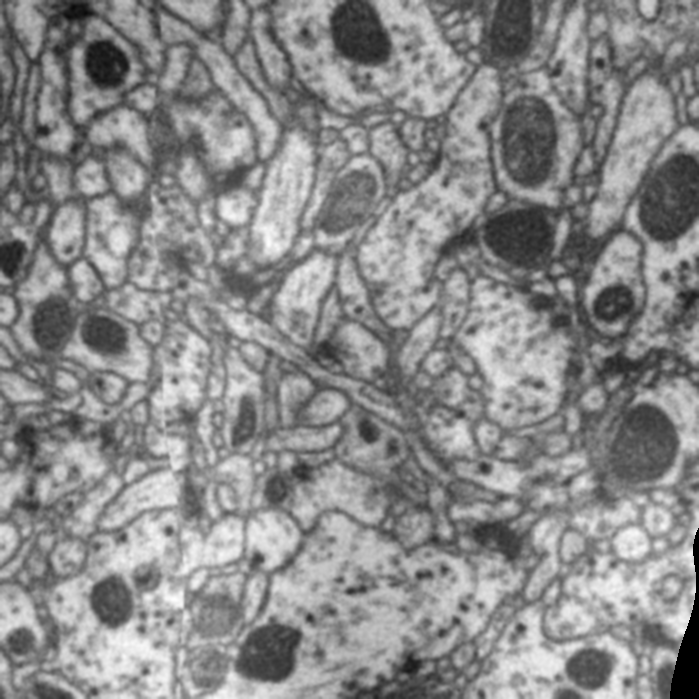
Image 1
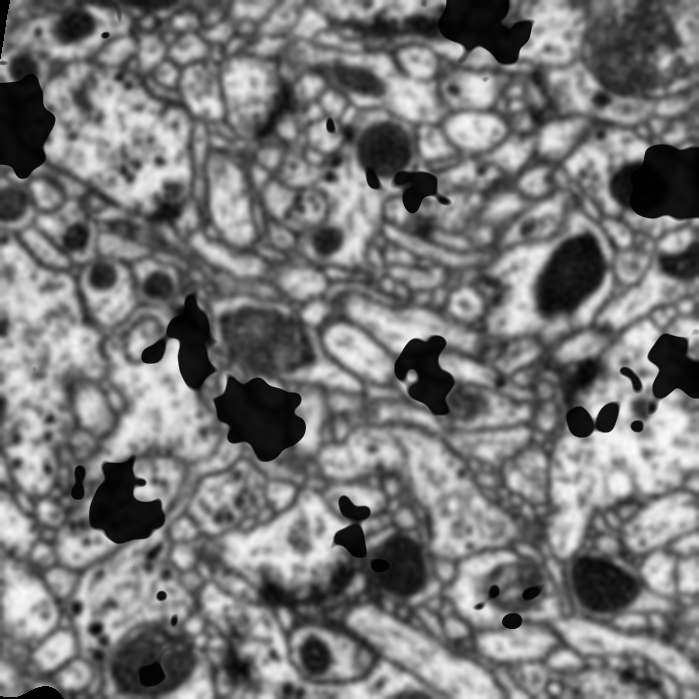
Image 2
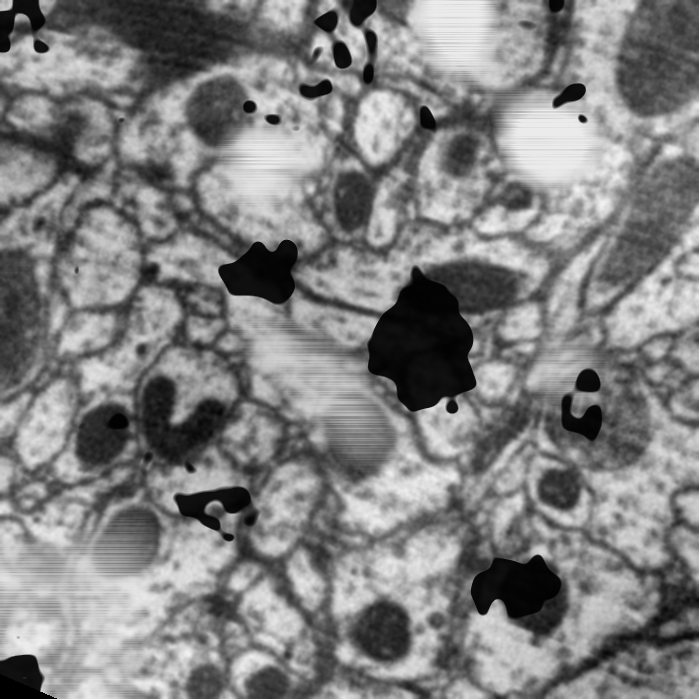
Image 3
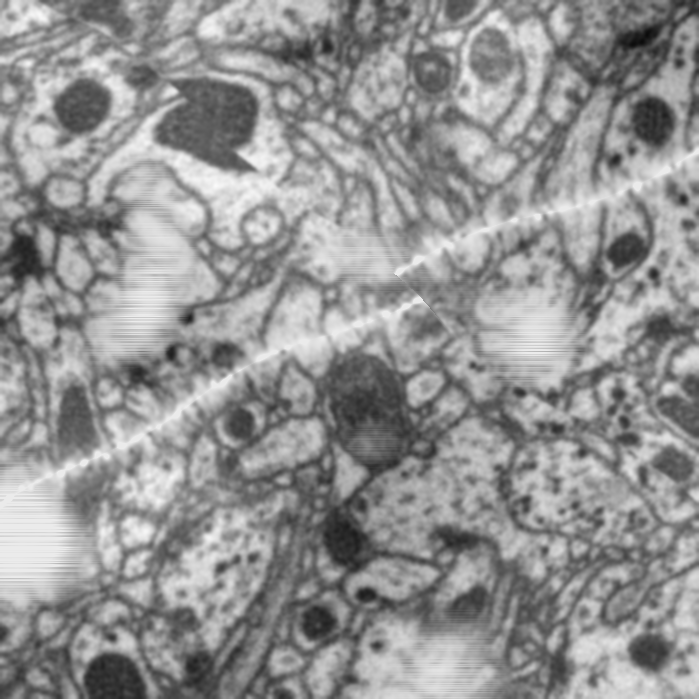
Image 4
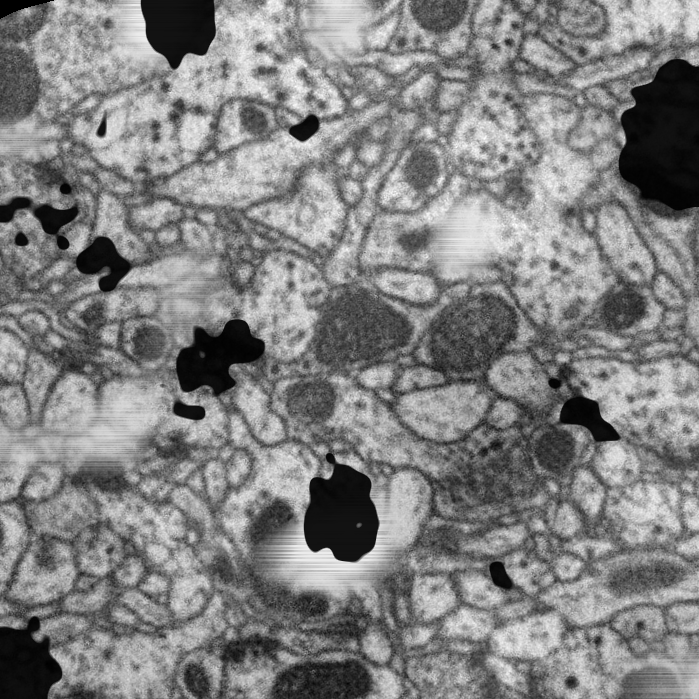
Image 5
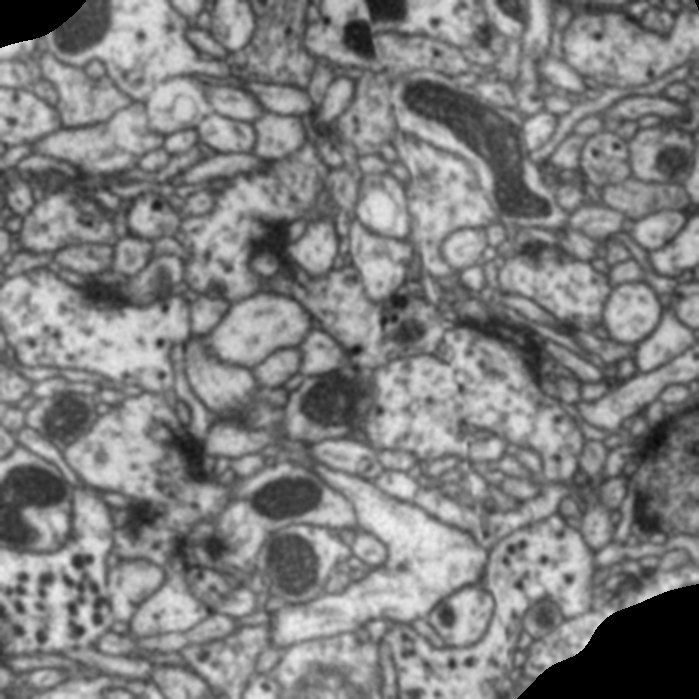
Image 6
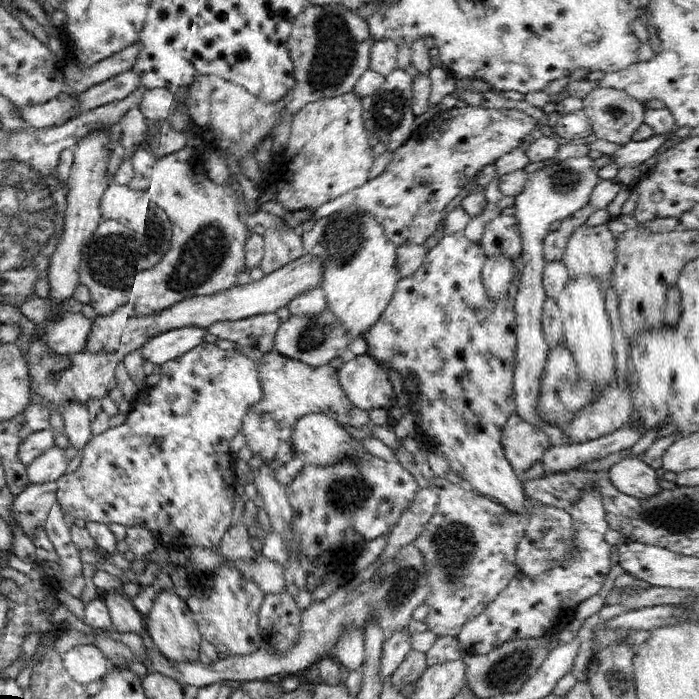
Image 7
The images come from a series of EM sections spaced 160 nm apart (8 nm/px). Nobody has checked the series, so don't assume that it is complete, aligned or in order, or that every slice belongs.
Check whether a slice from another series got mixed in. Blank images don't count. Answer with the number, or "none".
3

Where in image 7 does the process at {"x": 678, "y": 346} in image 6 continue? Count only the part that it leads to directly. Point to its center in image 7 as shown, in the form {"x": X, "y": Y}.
{"x": 122, "y": 612}

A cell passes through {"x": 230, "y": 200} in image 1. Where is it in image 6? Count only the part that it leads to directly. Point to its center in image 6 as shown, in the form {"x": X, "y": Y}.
{"x": 382, "y": 266}

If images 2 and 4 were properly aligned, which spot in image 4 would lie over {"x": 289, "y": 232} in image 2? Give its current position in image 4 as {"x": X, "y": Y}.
{"x": 261, "y": 396}

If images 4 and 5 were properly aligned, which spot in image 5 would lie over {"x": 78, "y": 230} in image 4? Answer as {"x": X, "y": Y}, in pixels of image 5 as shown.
{"x": 403, "y": 632}

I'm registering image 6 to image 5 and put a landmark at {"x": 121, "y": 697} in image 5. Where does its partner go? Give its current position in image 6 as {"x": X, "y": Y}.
{"x": 600, "y": 17}

